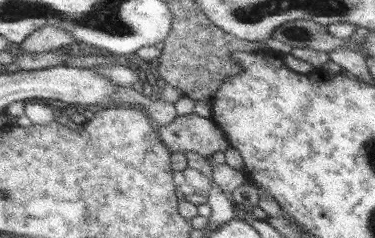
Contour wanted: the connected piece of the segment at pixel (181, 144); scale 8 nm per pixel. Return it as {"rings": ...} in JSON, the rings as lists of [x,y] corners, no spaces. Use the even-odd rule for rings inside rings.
{"rings":[[[196,112],[185,116],[179,115],[172,123],[159,127],[159,135],[172,151],[180,153],[193,151],[209,160],[213,155],[231,148],[231,143],[224,130],[212,118],[202,117]]]}

